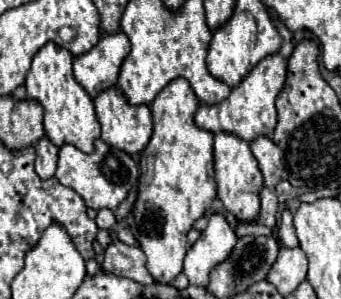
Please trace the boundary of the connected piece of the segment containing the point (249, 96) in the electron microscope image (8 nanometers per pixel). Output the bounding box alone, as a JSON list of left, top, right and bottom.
[196,53,286,139]

